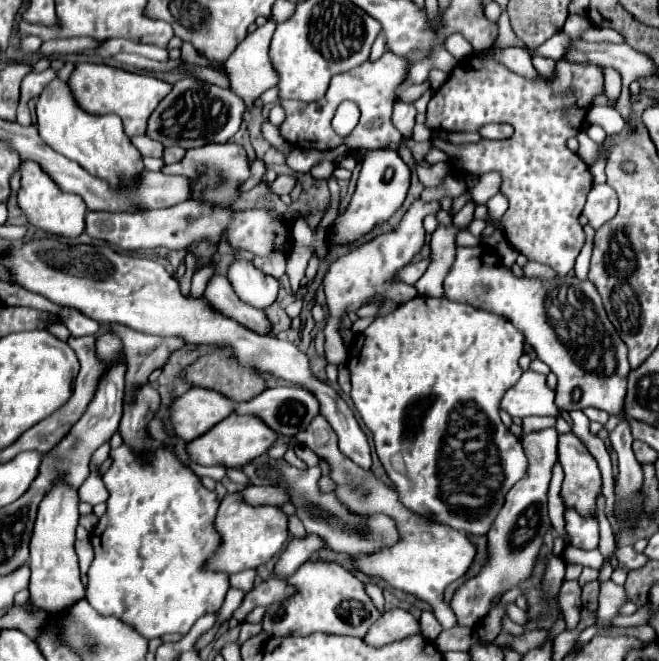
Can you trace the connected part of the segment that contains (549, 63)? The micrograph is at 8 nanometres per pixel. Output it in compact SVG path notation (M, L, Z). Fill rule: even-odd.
M532 55L532 65L534 65L534 69L540 73L540 75L550 75L552 71L554 71L554 65L556 65L556 61L552 61L552 59L548 59L548 57L542 57L542 55Z

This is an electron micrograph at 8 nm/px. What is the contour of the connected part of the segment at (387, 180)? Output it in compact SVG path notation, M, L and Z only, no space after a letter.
M388 149L368 151L362 161L362 171L358 177L356 191L354 191L346 211L340 217L336 217L336 221L332 223L328 241L332 245L348 245L348 243L358 241L366 233L370 233L376 225L386 223L402 207L408 187L410 187L410 169L398 157L396 151L388 151Z

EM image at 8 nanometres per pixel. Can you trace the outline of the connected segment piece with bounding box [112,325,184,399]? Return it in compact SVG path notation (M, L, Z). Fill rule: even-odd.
M112 325L114 335L122 339L124 345L124 357L126 357L126 399L132 395L132 391L144 383L148 383L148 375L162 367L168 357L184 347L182 339L166 339L156 335L146 335L132 331L122 325Z

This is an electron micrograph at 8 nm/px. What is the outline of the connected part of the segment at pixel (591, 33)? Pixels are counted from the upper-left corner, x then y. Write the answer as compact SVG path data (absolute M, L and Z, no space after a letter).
M590 27L584 33L586 41L612 41L614 43L614 29L598 29L598 27Z

